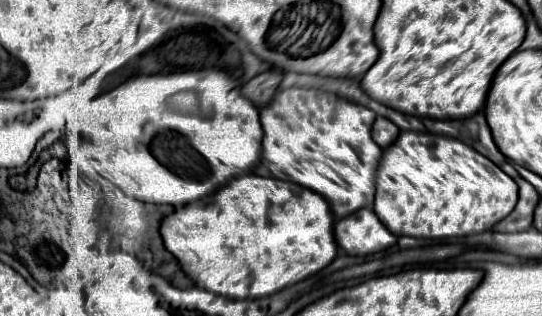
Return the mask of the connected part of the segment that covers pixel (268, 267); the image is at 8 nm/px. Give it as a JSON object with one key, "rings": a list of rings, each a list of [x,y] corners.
{"rings":[[[247,173],[247,175],[241,175],[237,179],[233,179],[229,185],[217,189],[217,193],[201,199],[201,201],[195,201],[195,203],[189,203],[181,209],[177,209],[175,213],[167,215],[161,223],[161,237],[163,237],[163,243],[165,243],[165,249],[177,257],[177,261],[181,263],[183,271],[205,291],[211,291],[211,293],[217,293],[217,295],[223,295],[223,297],[229,297],[229,299],[257,299],[257,297],[269,297],[289,285],[295,285],[311,275],[317,275],[321,269],[325,269],[335,257],[337,257],[337,241],[333,241],[333,215],[329,213],[329,203],[319,195],[319,193],[313,193],[311,189],[305,189],[301,185],[295,185],[295,183],[289,183],[289,181],[279,181],[279,179],[265,179],[265,177],[259,177],[255,173]]]}

